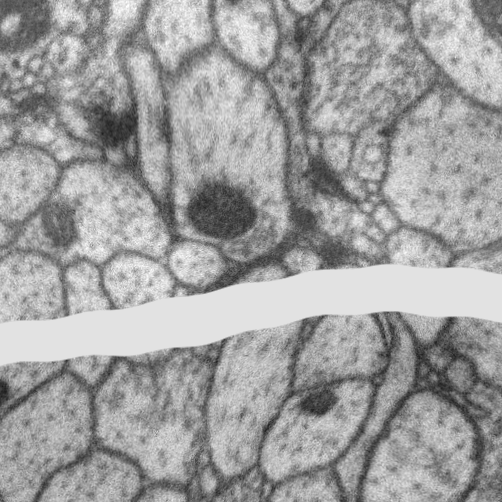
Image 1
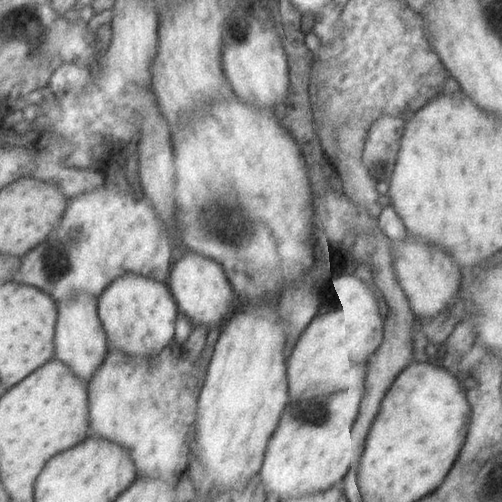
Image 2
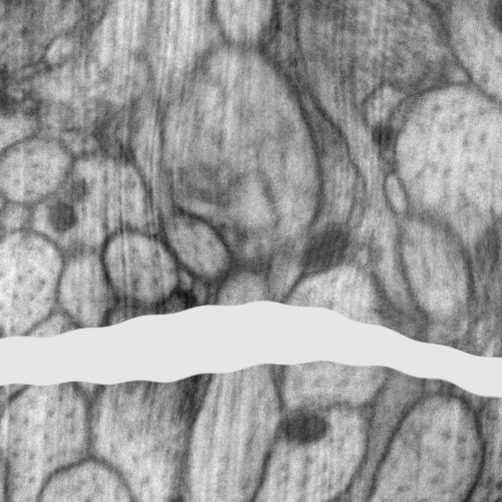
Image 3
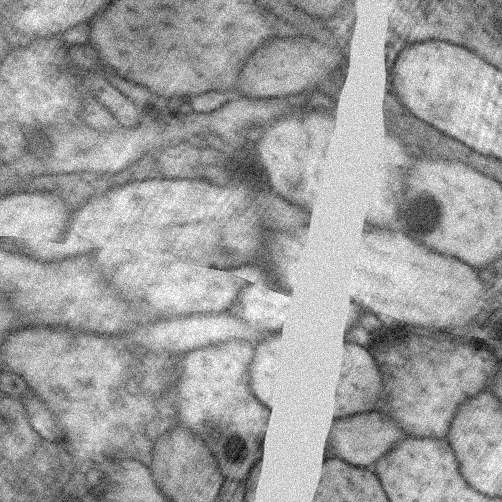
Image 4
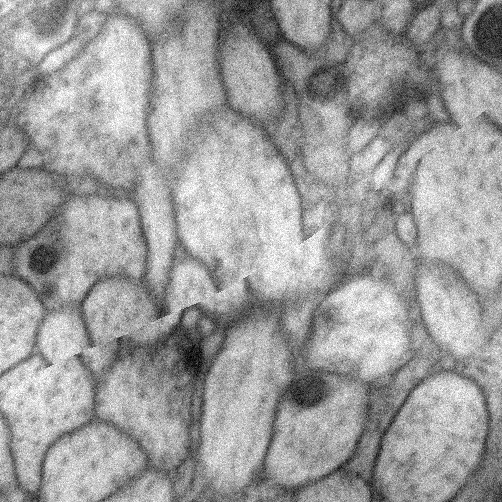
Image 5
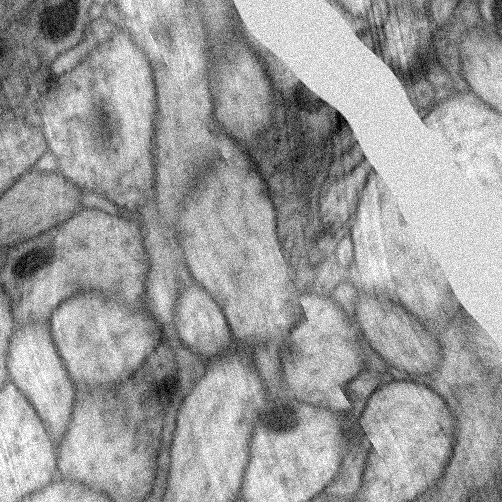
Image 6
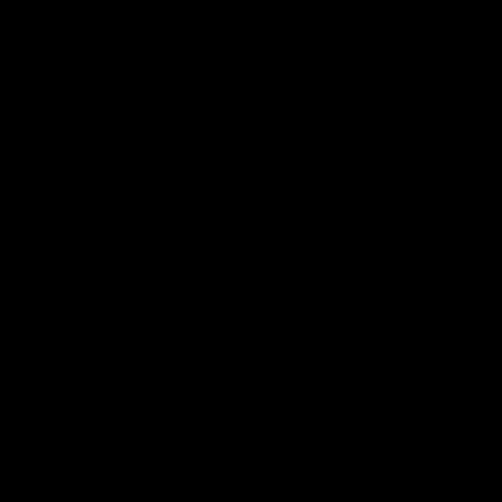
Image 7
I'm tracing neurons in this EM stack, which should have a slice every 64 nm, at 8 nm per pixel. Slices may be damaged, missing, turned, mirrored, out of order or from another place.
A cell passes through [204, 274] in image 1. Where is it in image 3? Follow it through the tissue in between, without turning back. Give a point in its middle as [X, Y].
[193, 243]

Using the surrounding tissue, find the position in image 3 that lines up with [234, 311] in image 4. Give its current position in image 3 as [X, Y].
[182, 217]

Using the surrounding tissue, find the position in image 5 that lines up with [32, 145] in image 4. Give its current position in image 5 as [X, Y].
[322, 77]

